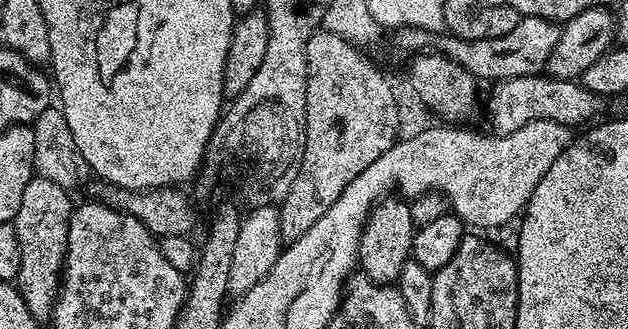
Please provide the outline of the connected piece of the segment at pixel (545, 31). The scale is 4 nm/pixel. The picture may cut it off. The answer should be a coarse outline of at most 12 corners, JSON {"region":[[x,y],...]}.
{"region":[[524,16],[509,34],[461,40],[437,51],[479,81],[546,72],[561,27]]}

